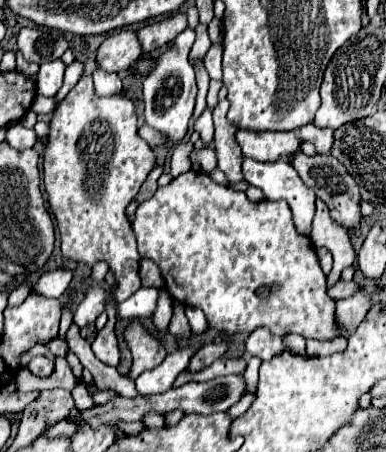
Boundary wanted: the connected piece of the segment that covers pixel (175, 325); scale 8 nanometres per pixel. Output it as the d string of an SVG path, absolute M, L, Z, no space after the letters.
M173 302L173 318L169 324L169 332L181 340L187 340L191 336L191 328L189 328L189 322L187 322L183 310L185 310L185 306L181 306L179 302Z

